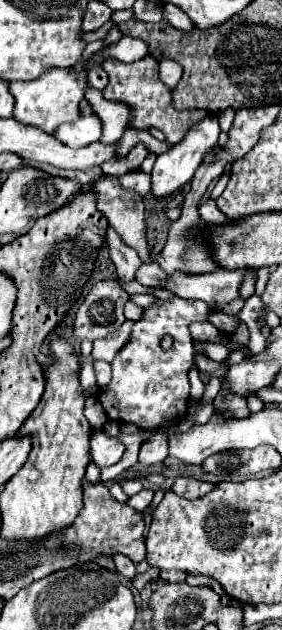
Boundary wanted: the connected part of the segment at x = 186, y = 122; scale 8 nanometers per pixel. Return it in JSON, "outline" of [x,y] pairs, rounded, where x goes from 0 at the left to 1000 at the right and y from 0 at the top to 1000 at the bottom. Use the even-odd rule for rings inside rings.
{"outline":[[[532,87],[496,94],[496,97],[475,97],[475,100],[433,100],[433,97],[404,97],[404,94],[376,94],[362,100],[362,106],[390,122],[362,151],[383,160],[426,160],[426,163],[447,163],[461,170],[454,202],[475,202],[475,205],[553,202],[553,205],[582,208],[589,224],[617,230],[617,227],[645,224],[645,214],[667,211],[674,198],[695,198],[709,189],[723,189],[738,183],[730,176],[624,176],[610,170],[610,144],[603,144],[603,138],[589,138],[567,129],[560,97]]]}

